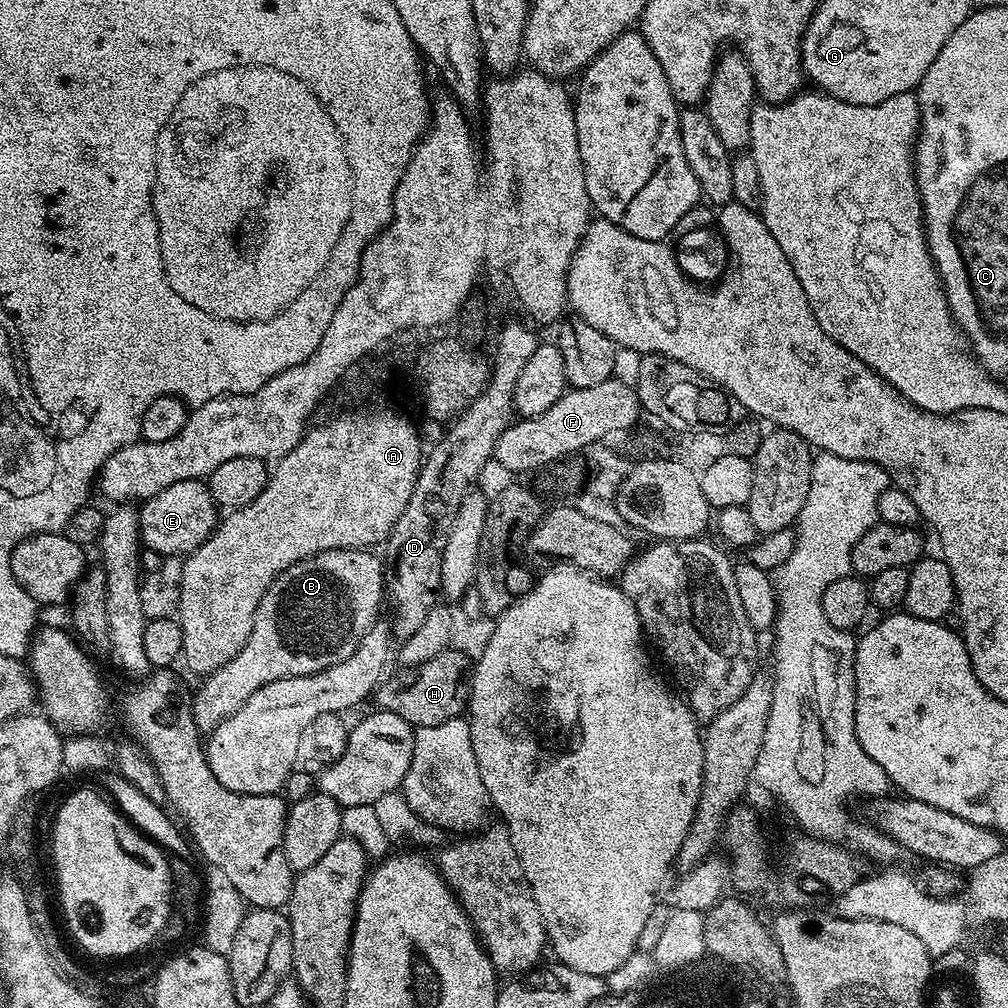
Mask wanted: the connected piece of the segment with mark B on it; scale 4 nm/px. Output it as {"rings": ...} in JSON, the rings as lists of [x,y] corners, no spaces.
{"rings":[[[335,548],[319,552],[306,560],[299,560],[290,566],[262,594],[262,602],[258,602],[258,610],[254,614],[254,626],[250,630],[250,638],[246,638],[246,646],[226,666],[207,673],[203,677],[204,685],[200,693],[192,696],[192,713],[196,729],[202,734],[210,734],[230,714],[234,714],[257,692],[275,680],[287,676],[305,676],[326,670],[354,654],[358,650],[358,642],[377,623],[380,612],[380,599],[386,596],[386,568],[371,551],[362,548]]]}

